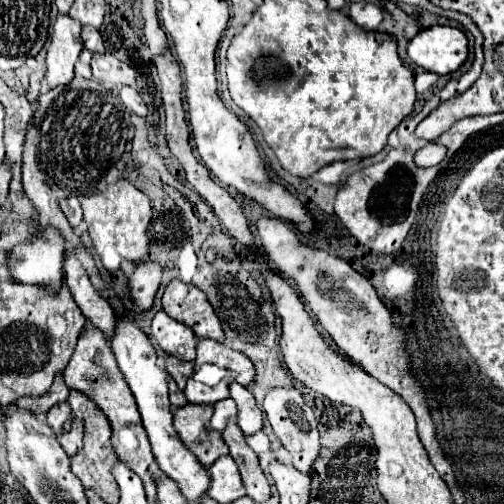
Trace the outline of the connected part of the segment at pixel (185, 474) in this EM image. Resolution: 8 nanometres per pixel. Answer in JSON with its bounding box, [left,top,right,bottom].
[112,320,210,502]

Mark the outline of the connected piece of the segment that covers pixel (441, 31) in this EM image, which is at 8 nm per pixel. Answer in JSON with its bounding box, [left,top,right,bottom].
[408,26,468,74]

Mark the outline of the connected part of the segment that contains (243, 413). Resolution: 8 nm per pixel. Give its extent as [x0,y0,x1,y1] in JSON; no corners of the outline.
[230,382,262,434]

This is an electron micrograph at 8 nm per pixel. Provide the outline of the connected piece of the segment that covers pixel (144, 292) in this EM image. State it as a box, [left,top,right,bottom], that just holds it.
[128,262,162,310]

